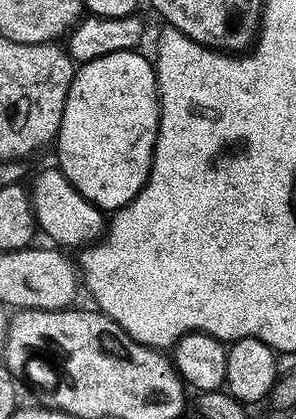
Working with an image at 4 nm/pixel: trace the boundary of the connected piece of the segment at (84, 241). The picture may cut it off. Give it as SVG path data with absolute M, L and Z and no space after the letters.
M59 168L43 170L36 177L33 187L30 186L29 194L38 230L44 232L56 246L83 247L96 242L104 234L107 224L104 212L80 194Z

